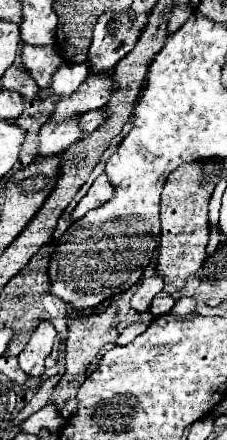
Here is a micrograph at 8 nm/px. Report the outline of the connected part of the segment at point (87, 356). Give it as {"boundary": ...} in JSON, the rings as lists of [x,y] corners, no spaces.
{"boundary":[[[110,308],[110,310],[106,310],[106,312],[98,314],[98,316],[90,316],[88,312],[84,312],[86,318],[74,318],[76,314],[80,314],[80,312],[74,312],[74,310],[68,312],[68,330],[70,330],[70,334],[68,334],[68,344],[66,344],[66,372],[62,374],[60,382],[54,386],[52,398],[50,398],[50,402],[48,402],[48,404],[52,404],[52,406],[56,408],[56,414],[60,414],[62,408],[64,408],[64,404],[66,404],[70,398],[76,396],[76,390],[78,390],[80,382],[84,382],[86,370],[88,370],[90,364],[96,360],[98,350],[100,350],[106,342],[112,342],[112,340],[118,336],[118,332],[116,332],[116,328],[114,328],[114,312],[116,312],[114,308]]]}

